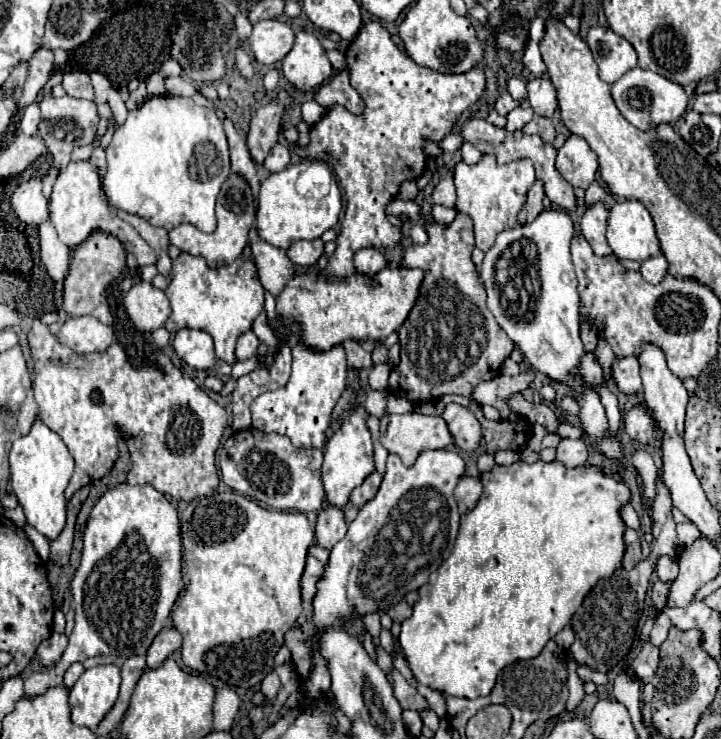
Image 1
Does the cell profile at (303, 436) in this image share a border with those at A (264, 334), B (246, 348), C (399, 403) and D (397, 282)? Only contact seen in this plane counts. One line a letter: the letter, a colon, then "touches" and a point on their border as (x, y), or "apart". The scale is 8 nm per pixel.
A: touches (273, 389)
B: apart
C: apart
D: touches (315, 348)

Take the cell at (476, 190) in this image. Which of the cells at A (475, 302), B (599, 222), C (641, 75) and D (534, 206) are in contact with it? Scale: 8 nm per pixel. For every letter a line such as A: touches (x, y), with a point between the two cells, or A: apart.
A: touches (472, 224)
B: apart
C: apart
D: touches (525, 202)

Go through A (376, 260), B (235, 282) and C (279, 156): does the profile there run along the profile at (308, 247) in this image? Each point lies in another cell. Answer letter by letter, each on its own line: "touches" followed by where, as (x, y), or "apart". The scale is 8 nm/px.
A: apart
B: apart
C: apart

